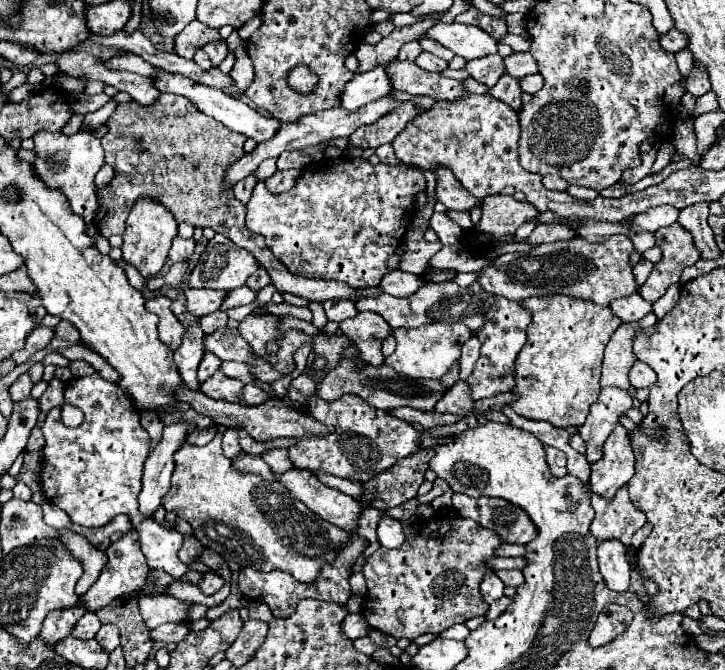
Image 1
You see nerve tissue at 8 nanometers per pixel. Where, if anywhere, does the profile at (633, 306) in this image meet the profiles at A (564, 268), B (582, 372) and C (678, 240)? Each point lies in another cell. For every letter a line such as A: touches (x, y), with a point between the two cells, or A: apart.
A: touches (623, 298)
B: touches (615, 314)
C: touches (644, 299)

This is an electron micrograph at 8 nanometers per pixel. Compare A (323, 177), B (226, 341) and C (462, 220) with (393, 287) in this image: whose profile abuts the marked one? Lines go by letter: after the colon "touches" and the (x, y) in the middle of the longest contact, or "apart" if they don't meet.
A: touches (384, 275)
B: apart
C: apart

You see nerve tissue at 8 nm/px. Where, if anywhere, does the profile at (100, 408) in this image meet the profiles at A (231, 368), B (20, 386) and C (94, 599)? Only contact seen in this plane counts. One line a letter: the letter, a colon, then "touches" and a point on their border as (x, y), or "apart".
A: apart
B: apart
C: touches (140, 546)

